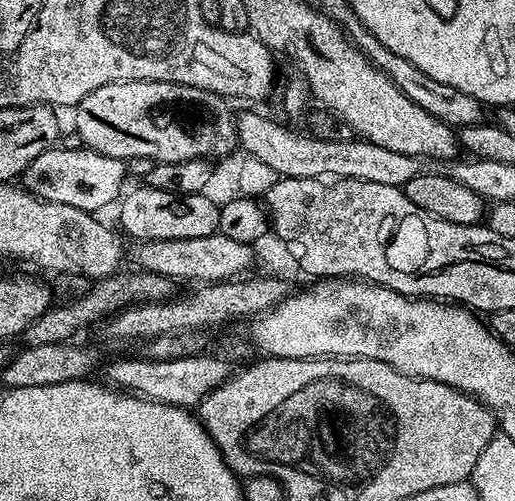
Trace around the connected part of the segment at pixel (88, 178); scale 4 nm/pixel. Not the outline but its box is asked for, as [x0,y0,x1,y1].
[21,146,128,214]

